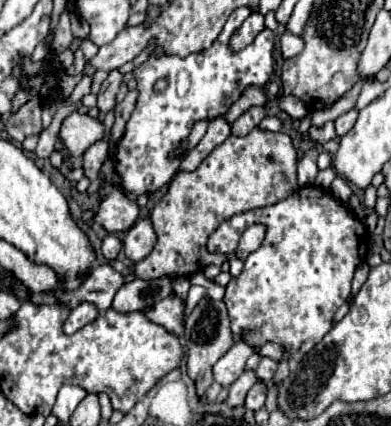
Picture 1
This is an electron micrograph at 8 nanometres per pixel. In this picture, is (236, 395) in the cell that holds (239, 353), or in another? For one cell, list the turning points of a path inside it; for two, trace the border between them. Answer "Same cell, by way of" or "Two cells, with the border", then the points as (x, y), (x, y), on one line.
Two cells, with the border (228, 388), (243, 374), (243, 371), (246, 371)

